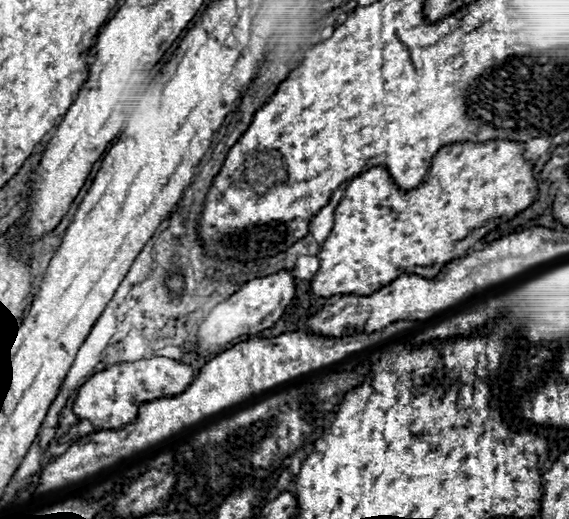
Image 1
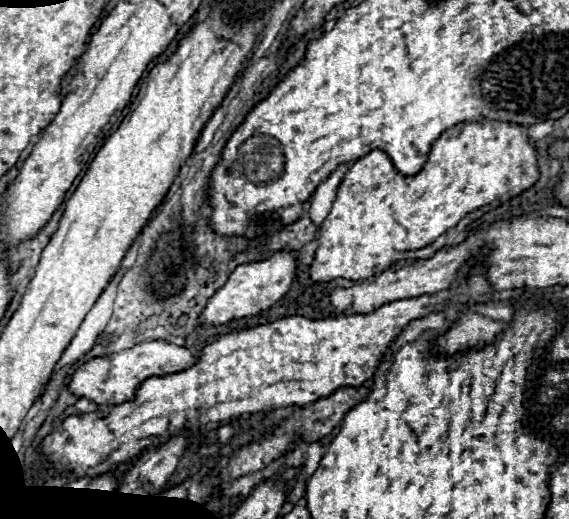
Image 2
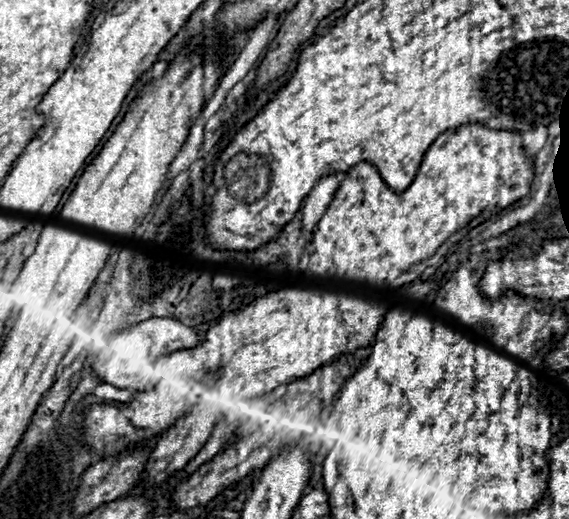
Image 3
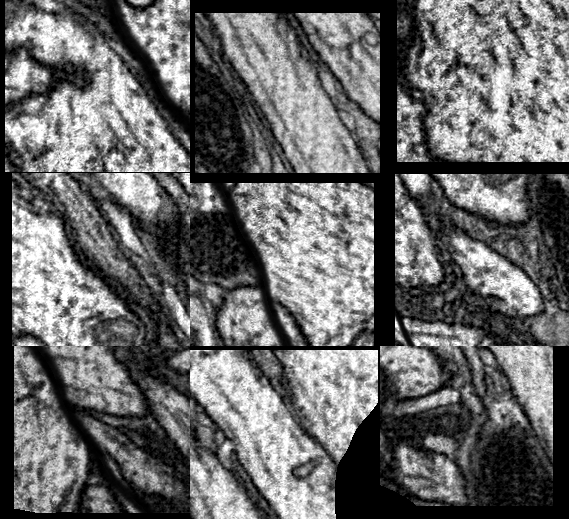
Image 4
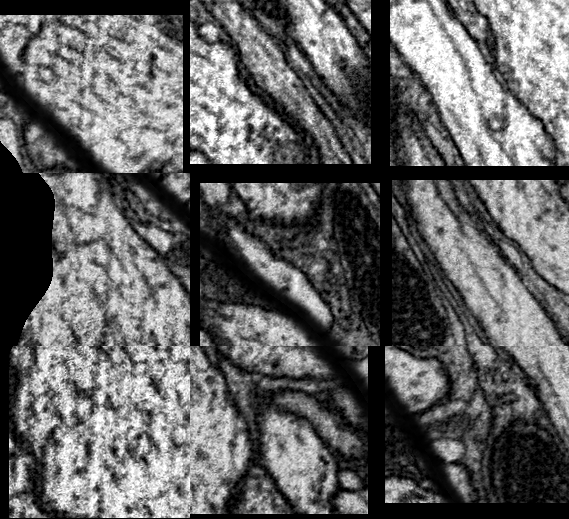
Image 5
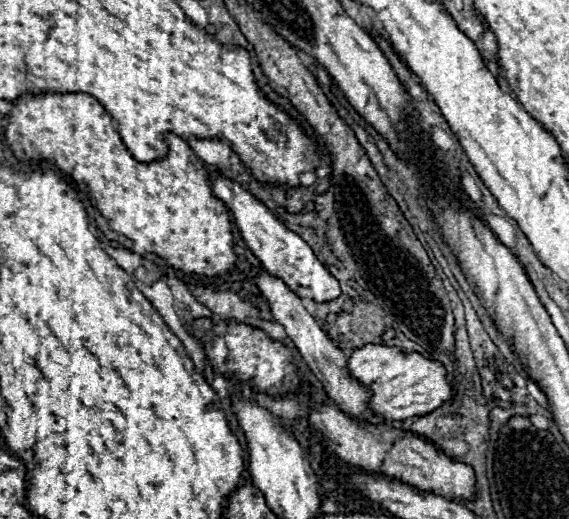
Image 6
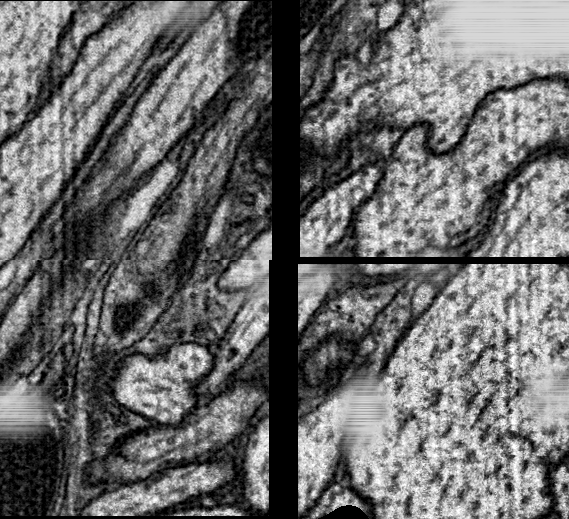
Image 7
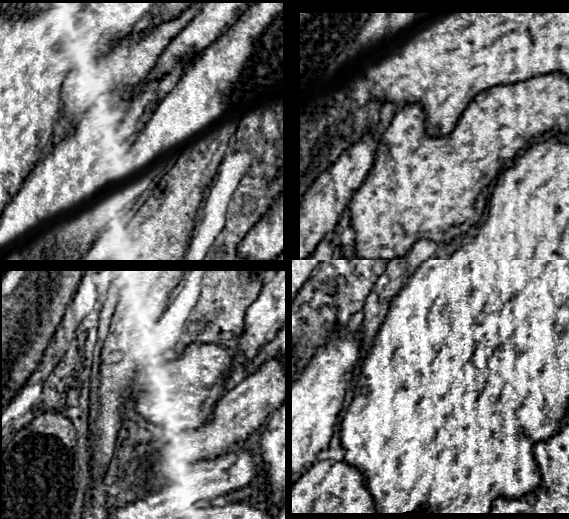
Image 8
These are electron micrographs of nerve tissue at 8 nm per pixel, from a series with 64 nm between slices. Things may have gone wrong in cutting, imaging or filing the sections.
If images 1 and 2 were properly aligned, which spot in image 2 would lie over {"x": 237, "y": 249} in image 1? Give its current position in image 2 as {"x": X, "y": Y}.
{"x": 231, "y": 235}

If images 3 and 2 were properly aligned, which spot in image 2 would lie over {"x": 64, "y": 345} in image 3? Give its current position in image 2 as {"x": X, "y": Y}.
{"x": 49, "y": 364}

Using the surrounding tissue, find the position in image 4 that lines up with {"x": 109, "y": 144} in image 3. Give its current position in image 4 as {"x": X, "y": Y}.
{"x": 246, "y": 484}

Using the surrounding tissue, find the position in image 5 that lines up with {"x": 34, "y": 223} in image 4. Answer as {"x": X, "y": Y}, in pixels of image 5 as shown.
{"x": 205, "y": 44}

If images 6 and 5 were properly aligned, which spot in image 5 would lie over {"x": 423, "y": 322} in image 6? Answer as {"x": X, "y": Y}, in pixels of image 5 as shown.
{"x": 420, "y": 342}

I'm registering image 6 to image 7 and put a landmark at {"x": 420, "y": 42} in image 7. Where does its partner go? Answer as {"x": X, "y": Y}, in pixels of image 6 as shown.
{"x": 163, "y": 45}

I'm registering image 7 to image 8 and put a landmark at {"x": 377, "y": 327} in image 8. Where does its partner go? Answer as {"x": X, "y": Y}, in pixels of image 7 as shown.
{"x": 389, "y": 350}

